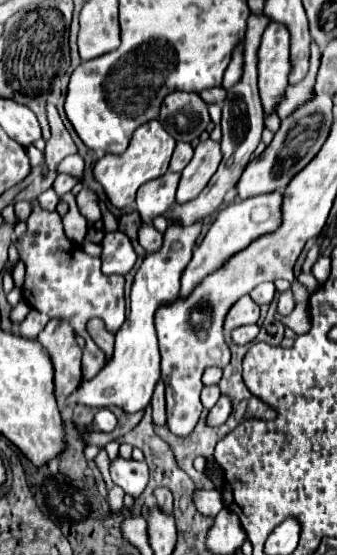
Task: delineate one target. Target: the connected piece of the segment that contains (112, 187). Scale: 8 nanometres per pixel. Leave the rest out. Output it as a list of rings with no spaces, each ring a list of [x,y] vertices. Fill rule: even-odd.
[[[149,121],[133,133],[133,139],[123,155],[105,155],[103,159],[99,159],[93,167],[93,175],[103,185],[109,201],[117,209],[125,209],[135,203],[135,193],[143,183],[157,179],[167,171],[173,149],[175,139],[163,129],[163,125],[159,121]]]

